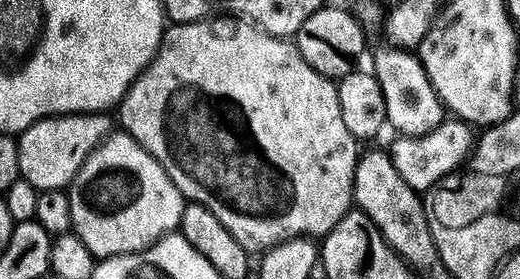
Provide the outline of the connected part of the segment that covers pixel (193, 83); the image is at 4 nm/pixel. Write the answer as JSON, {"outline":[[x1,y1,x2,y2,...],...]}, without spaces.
{"outline":[[203,20,200,22,183,22,174,24,166,31,166,35,162,37,162,47,158,49,158,55,152,60,152,64,140,75,132,84,130,91,126,93,126,99,120,103,120,111,122,110,122,122,120,118,120,126,125,133,133,136,138,143,145,148,150,155,156,159,164,168,164,172,168,172,168,176,176,184,176,188,180,188,182,197,187,203,203,205,204,208,212,212,216,219,220,220,224,228,232,234,232,236,243,246,247,253,251,256,261,256,267,250,275,250,280,244,292,241,293,238,308,238,311,240,325,240,332,232,332,228,336,228,336,224,340,224,340,220,344,220,344,216,348,216,350,211,355,209,354,185,356,184,356,172,358,171,358,160,360,157,359,139,352,136,352,132,348,132,348,128,344,124,344,115,340,112,340,96,338,95,338,82,332,78,320,76,320,72,316,72,316,68,312,68,312,64,308,64,308,60,304,60,304,56,300,56,297,45,293,41,285,38,277,38,272,36,266,30,259,30,257,26,246,20]]}

